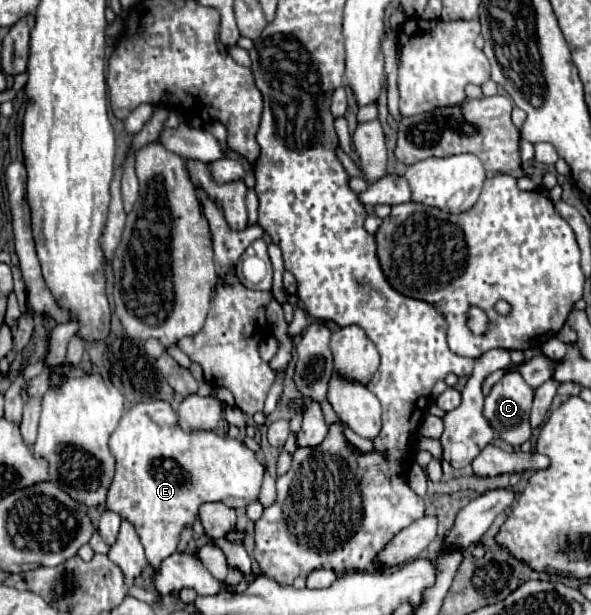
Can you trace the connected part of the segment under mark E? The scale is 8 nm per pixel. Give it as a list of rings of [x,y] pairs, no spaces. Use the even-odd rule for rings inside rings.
[[[167,401],[137,403],[123,415],[109,443],[115,457],[115,477],[109,487],[105,509],[119,513],[135,527],[145,549],[145,557],[153,565],[155,573],[159,571],[161,561],[177,551],[185,525],[193,525],[199,519],[201,503],[221,501],[233,509],[247,507],[257,499],[263,481],[263,465],[247,445],[213,431],[183,431],[177,423],[179,417]]]

